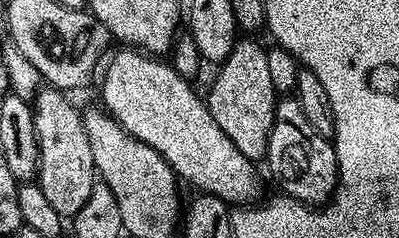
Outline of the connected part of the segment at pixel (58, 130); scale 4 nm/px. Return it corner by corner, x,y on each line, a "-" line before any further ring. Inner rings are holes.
43,87
43,90
36,97
33,97
33,123
39,144
37,184
41,187
41,191
45,191
49,204
64,219
74,219
77,211
81,211
81,207
85,207
85,202
89,199
89,191
93,191
93,187
97,184
97,174
93,163
93,151
89,151
89,135
85,135
83,116
80,110
75,110
74,103
67,97
70,96
64,90

